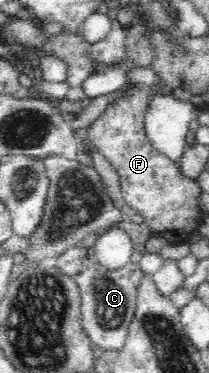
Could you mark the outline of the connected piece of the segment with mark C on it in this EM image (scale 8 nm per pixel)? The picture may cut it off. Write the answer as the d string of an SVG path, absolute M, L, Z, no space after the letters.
M81 244L67 248L57 259L56 266L58 269L63 270L64 274L72 277L76 284L79 285L83 328L87 330L88 339L92 342L95 351L103 352L109 349L121 349L121 346L125 344L130 321L135 313L140 282L147 276L141 269L141 266L130 262L119 270L107 270L98 263L93 247L86 248Z

